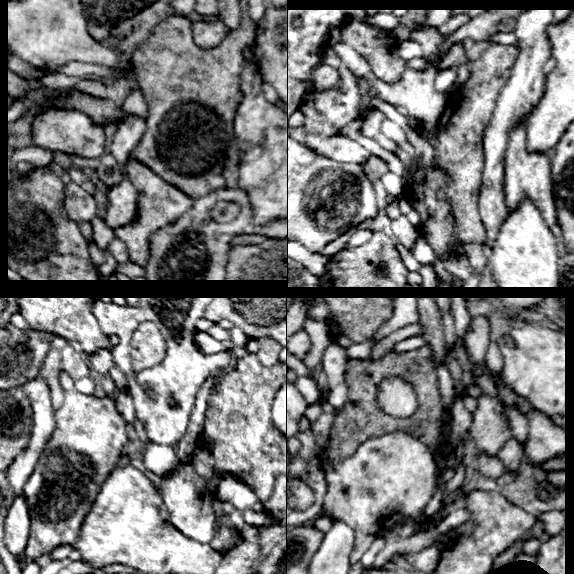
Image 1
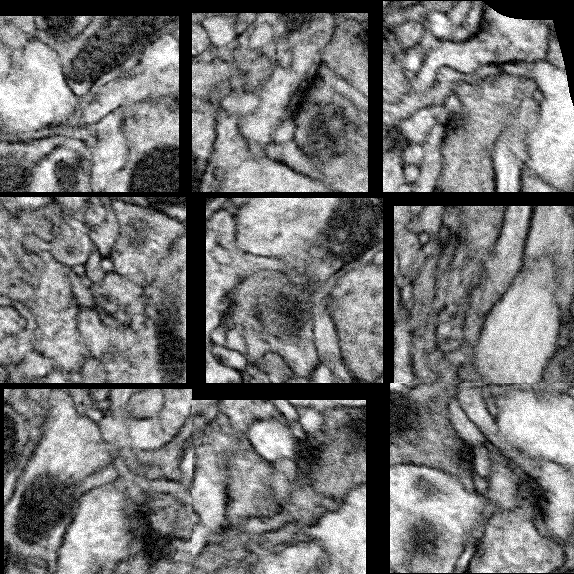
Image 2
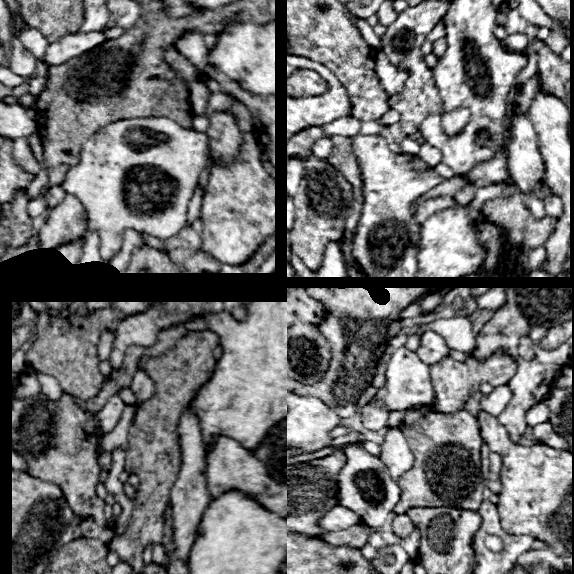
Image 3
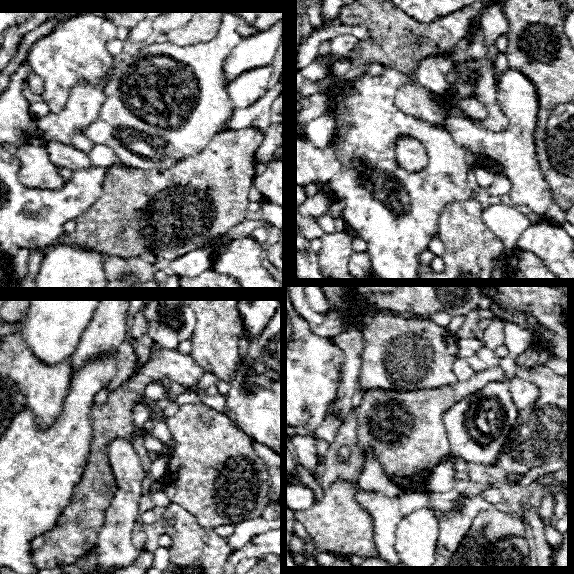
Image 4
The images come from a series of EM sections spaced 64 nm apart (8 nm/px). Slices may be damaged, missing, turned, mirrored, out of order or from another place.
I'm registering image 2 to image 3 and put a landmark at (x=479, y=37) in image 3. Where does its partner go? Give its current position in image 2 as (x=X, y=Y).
(x=180, y=334)

